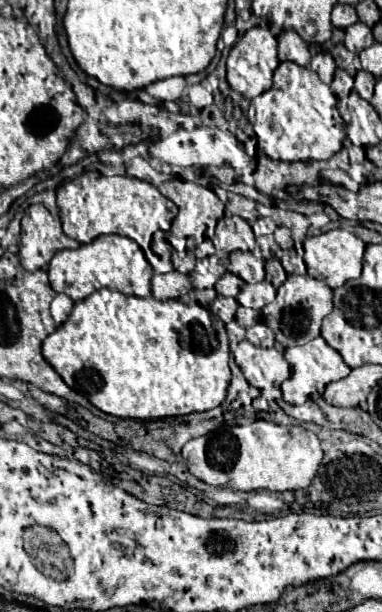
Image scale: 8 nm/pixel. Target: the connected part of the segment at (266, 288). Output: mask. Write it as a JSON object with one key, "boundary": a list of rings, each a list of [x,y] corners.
{"boundary":[[[269,280],[257,284],[257,286],[245,286],[237,300],[243,304],[243,306],[249,306],[249,308],[255,308],[255,310],[261,310],[265,304],[273,302],[275,300],[275,288],[271,286]]]}

